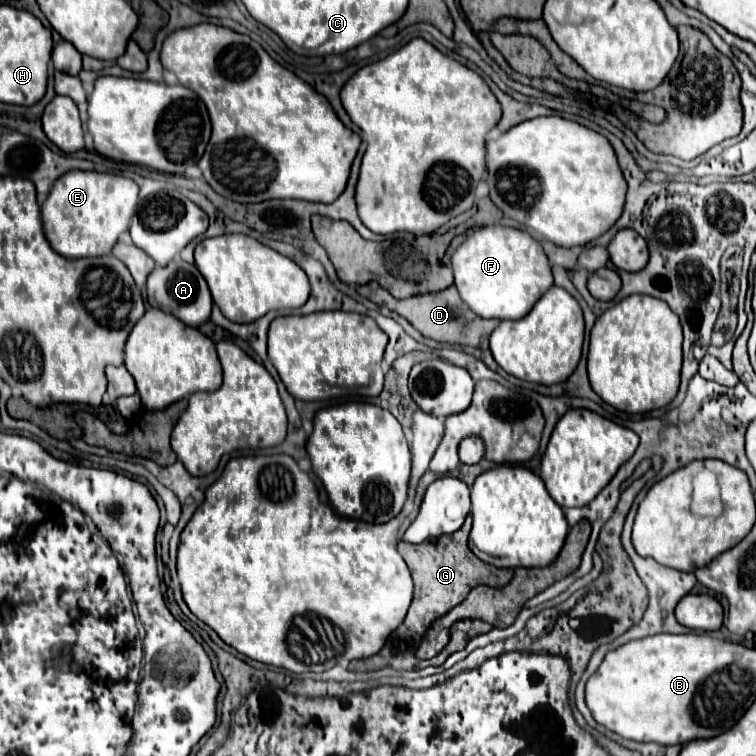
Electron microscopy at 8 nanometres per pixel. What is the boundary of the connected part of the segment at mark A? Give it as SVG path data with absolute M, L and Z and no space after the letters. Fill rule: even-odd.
M175 257L165 267L155 267L155 271L147 279L147 299L155 299L159 309L175 315L189 327L199 327L201 323L205 323L213 307L213 299L211 299L207 281L199 273L199 269L191 263L185 263L179 257Z

